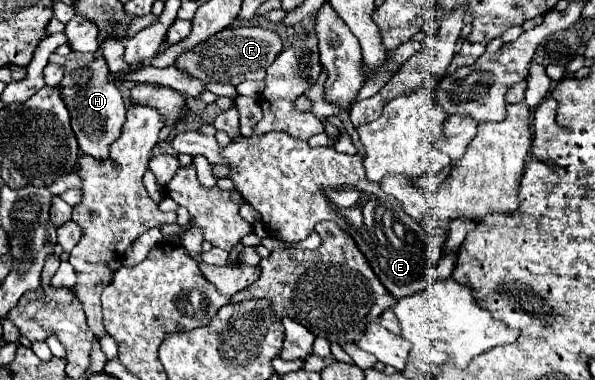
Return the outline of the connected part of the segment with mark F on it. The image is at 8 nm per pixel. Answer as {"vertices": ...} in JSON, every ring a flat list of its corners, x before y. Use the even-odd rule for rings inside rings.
{"vertices":[[227,27,201,45,185,51,175,67,187,71,189,75,201,79,201,83,231,83,239,85,245,79,265,79,267,67,283,51,283,41,279,33,263,27]]}

